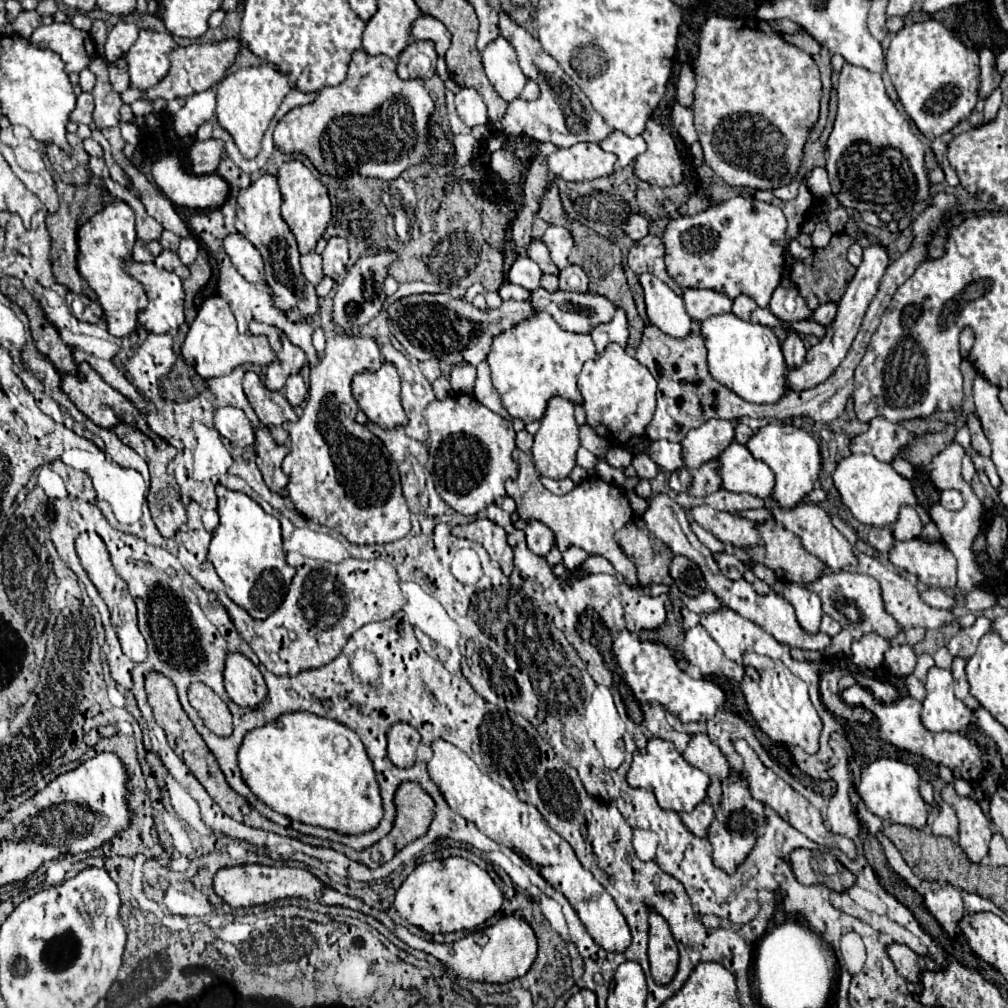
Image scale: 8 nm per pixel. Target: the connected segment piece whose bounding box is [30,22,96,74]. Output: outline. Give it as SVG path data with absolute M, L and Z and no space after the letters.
M52 22L50 26L40 24L30 36L30 44L56 52L66 64L68 74L84 70L96 56L92 36L66 22Z

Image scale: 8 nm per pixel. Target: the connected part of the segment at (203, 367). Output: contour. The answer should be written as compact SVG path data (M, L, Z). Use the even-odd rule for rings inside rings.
M220 296L208 298L202 308L198 310L196 320L190 324L190 330L186 334L182 356L188 364L188 368L196 374L200 374L204 380L212 376L224 376L230 374L236 366L242 364L258 364L268 366L276 362L276 354L268 344L266 336L254 336L254 334L240 334L236 328L236 318L228 306L228 302Z

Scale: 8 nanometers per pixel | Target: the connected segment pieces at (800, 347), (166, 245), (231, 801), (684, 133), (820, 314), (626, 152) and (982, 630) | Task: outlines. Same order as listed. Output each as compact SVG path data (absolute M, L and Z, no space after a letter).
M788 330L788 338L782 342L782 348L784 348L784 358L786 358L788 368L800 368L804 364L806 348L796 332Z
M164 230L160 239L160 243L164 249L176 252L178 250L180 240L181 238L174 233Z
M148 672L148 676L146 676L146 694L148 694L148 702L150 702L152 710L154 710L154 718L156 718L158 726L162 726L162 730L166 732L172 750L186 762L186 766L192 770L192 774L198 778L198 782L206 788L206 792L220 804L222 810L228 810L230 814L234 814L234 816L238 818L238 822L240 822L240 818L242 818L242 822L248 824L248 826L252 826L252 828L270 830L270 832L280 834L280 836L290 836L290 838L296 838L296 840L302 840L302 842L310 842L312 846L320 846L320 844L322 844L322 840L314 840L314 838L308 840L308 836L302 836L300 832L296 832L296 830L292 830L292 828L282 828L282 826L274 824L272 820L268 820L268 818L264 818L260 812L256 812L256 810L254 810L244 798L240 798L236 792L230 792L232 788L230 788L230 784L226 782L224 772L220 770L220 766L218 766L214 754L208 750L206 742L202 740L202 736L196 732L194 724L190 722L190 718L188 718L186 712L182 710L180 700L178 700L178 694L176 694L176 688L174 688L174 684L172 684L166 676L160 676L158 672Z
M674 102L672 104L672 122L686 144L692 144L698 140L698 134L694 130L694 122L692 122L692 108L682 106L680 102Z
M822 304L810 314L810 320L826 326L826 324L830 324L834 320L834 316L836 316L836 304Z
M612 132L610 136L606 136L600 146L606 150L606 152L612 152L618 156L616 160L616 168L624 168L628 164L632 164L632 160L642 154L647 148L646 142L642 136L634 136L634 138L628 138L626 134L622 132Z
M978 616L976 622L970 628L962 628L950 642L948 642L948 650L952 656L962 656L962 658L970 658L972 652L976 650L980 638L990 630L990 620L984 616Z

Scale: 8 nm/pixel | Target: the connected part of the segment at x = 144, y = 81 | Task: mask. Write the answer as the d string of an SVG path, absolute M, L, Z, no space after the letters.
M142 28L138 40L126 50L130 88L148 90L156 86L170 70L170 54L178 48L170 32Z

